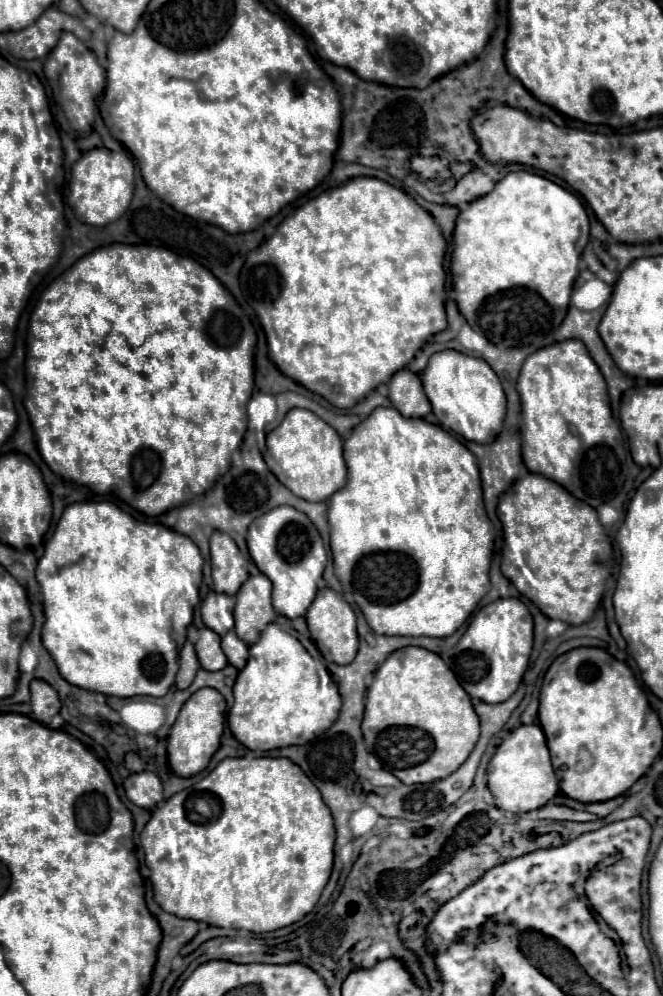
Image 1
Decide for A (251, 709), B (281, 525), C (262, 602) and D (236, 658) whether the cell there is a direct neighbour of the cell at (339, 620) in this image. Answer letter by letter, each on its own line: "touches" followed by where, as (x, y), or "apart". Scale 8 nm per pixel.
A: touches (319, 651)
B: touches (312, 601)
C: apart
D: apart

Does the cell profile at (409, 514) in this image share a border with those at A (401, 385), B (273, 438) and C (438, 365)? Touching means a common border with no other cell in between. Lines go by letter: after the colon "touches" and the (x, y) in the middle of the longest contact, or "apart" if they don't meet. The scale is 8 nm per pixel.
A: touches (404, 415)
B: touches (346, 468)
C: touches (447, 430)

